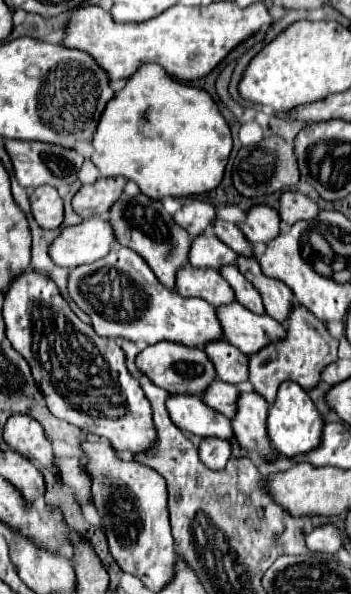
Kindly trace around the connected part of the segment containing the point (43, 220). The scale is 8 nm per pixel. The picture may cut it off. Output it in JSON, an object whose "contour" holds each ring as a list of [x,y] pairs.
{"contour":[[[39,186],[29,196],[31,214],[41,228],[59,228],[63,220],[63,200],[53,186]]]}

